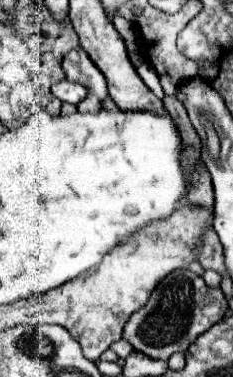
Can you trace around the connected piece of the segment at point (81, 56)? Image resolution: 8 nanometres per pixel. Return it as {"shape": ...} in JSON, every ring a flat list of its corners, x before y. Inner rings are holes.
{"shape":[[79,46,75,50,69,50,63,56,61,66,65,70,67,80,73,80,73,82,79,82,79,84,87,86,87,98,77,104,77,110,81,114,83,112,93,114,95,110,101,110,105,98,109,98,107,82,105,82,103,72,91,62,87,52,83,48,79,48]]}

